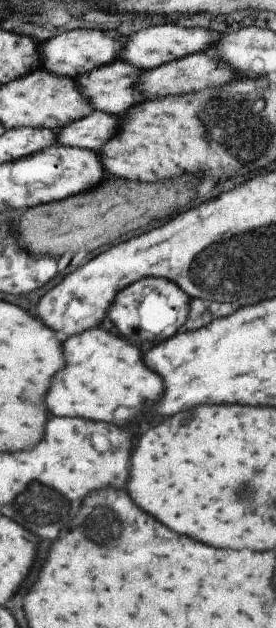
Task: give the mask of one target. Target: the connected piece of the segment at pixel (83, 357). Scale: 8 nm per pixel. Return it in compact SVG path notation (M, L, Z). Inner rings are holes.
M90 329L82 335L74 335L64 343L66 367L52 379L46 405L52 415L84 417L96 421L116 423L118 415L132 415L132 411L146 413L164 393L164 381L158 373L148 369L142 361L142 351L126 339L112 335L114 331ZM150 401L150 407L140 407ZM118 407L126 407L120 414Z

